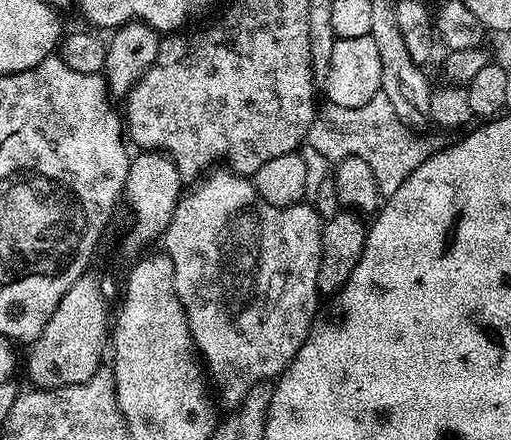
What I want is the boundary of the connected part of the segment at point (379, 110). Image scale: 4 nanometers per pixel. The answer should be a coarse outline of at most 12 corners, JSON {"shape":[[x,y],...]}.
{"shape":[[375,94],[362,108],[331,104],[307,145],[329,163],[359,160],[385,199],[441,149]]}

